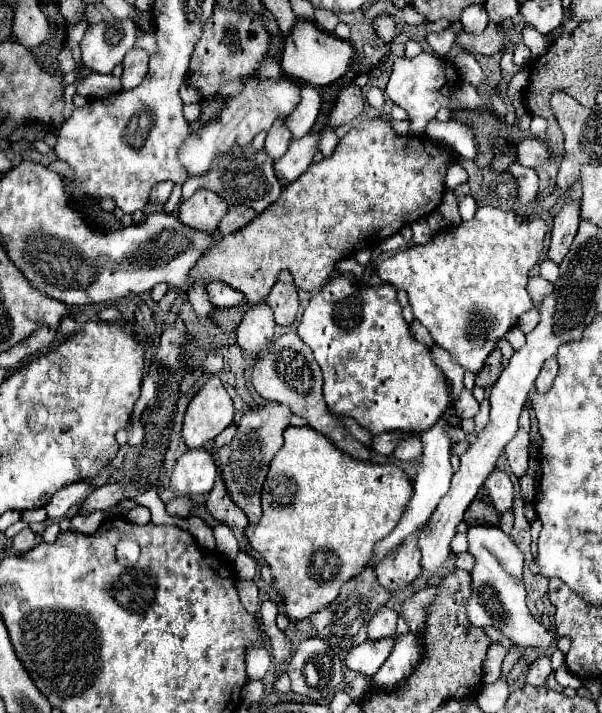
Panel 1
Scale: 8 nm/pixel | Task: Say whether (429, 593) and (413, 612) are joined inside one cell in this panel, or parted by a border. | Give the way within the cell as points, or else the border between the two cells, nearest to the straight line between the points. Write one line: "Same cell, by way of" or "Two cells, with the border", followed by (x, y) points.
Same cell, by way of (417, 604)

